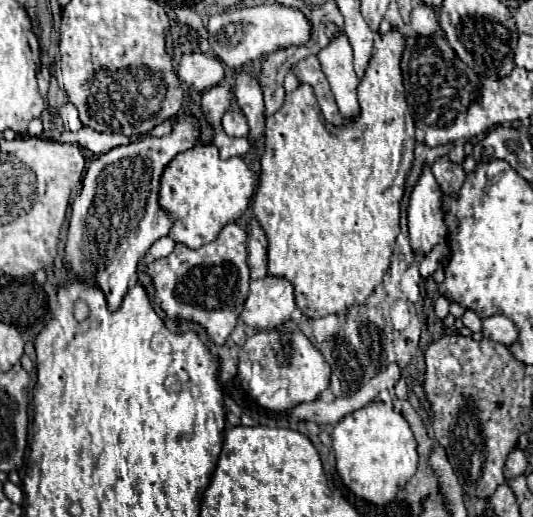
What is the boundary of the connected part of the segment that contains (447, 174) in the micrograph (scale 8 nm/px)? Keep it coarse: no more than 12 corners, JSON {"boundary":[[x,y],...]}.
{"boundary":[[439,158],[431,166],[445,196],[457,198],[465,182],[461,164]]}

